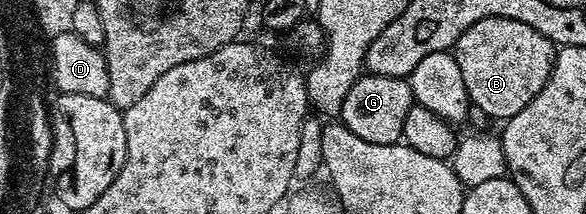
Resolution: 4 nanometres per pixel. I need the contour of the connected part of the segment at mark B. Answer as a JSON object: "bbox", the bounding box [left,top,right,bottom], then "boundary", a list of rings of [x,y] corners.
{"bbox":[453,18,557,120],"boundary":[[[486,18],[477,20],[477,24],[455,41],[453,53],[472,107],[491,118],[506,120],[517,116],[517,112],[521,112],[521,108],[545,88],[555,63],[557,47],[541,36],[537,28],[521,24],[521,20]]]}

